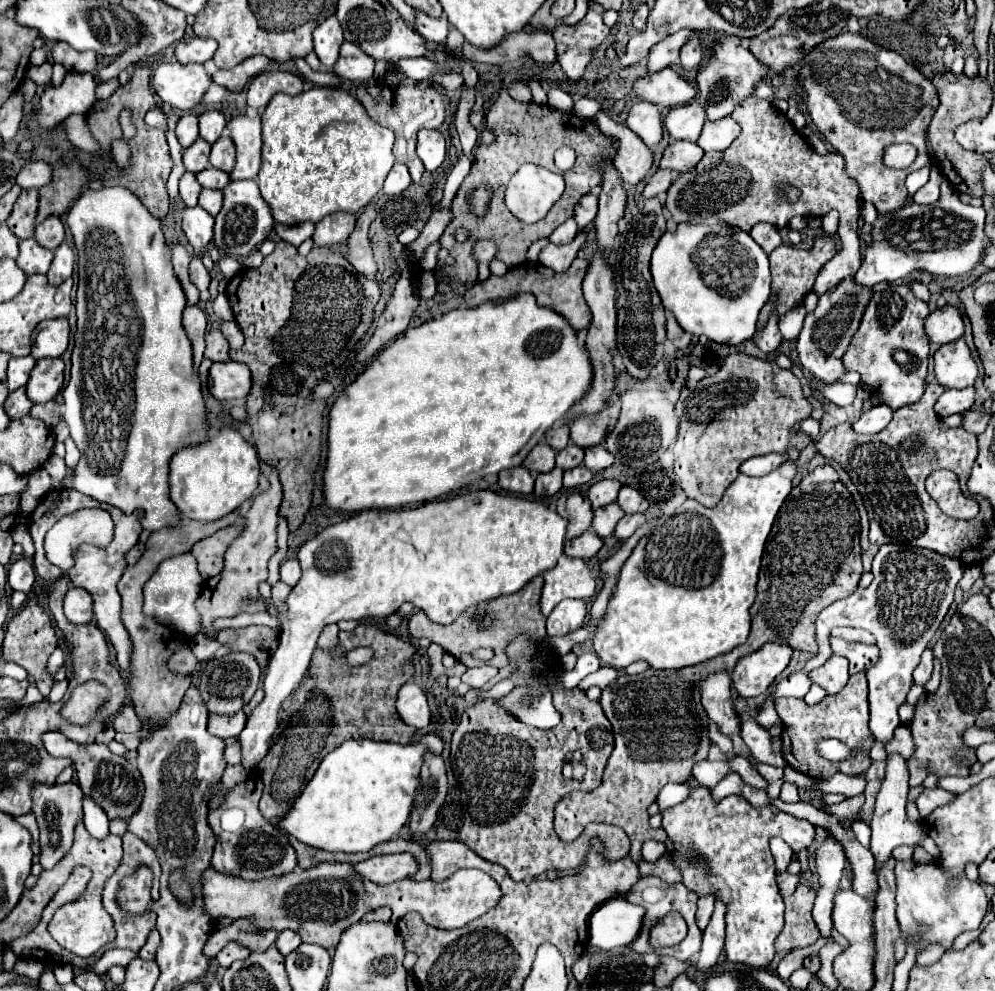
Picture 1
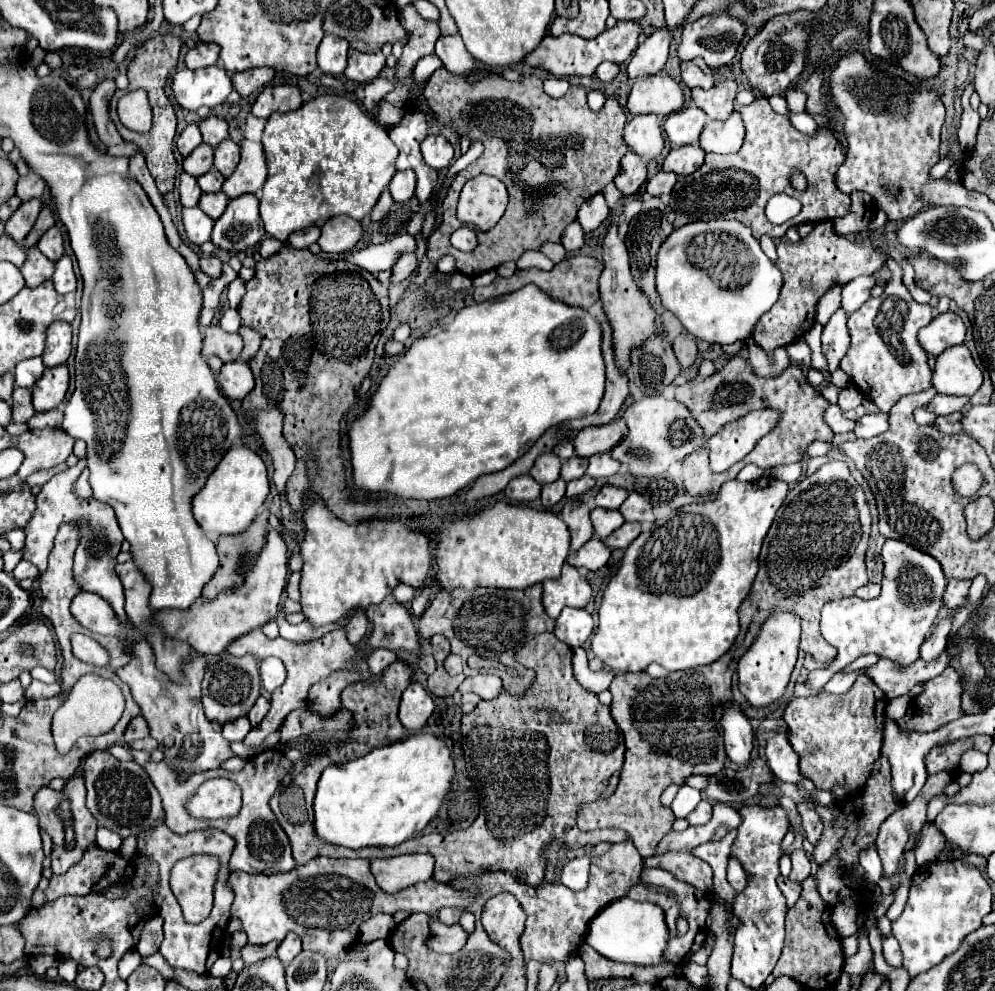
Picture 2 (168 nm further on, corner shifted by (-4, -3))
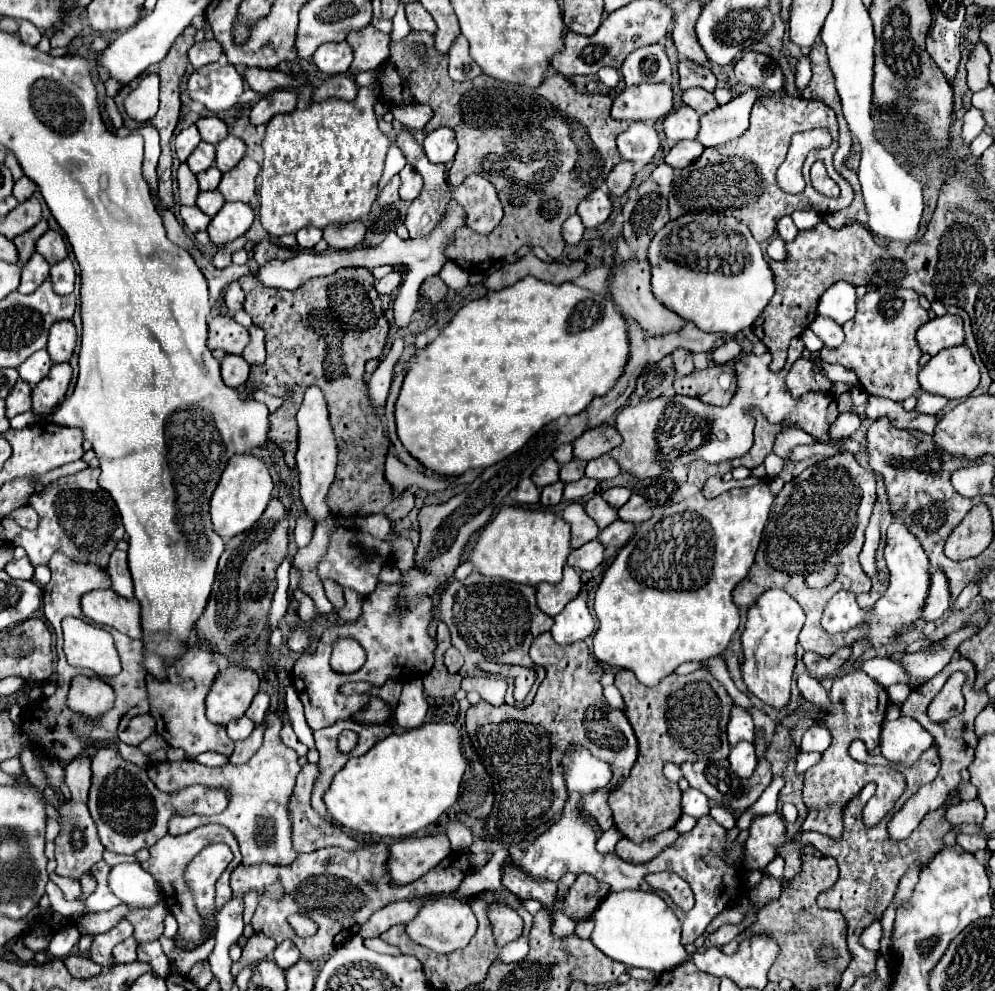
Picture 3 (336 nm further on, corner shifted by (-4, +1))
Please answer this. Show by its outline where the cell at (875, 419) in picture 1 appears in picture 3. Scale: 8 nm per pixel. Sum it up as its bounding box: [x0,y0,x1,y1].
[832,410,862,438]

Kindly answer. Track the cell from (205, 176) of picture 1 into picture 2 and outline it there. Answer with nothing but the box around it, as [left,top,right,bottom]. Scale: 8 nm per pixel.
[198,168,224,192]

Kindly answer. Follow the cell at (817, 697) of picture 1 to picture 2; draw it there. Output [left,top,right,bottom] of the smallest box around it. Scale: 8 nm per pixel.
[824,670,864,694]

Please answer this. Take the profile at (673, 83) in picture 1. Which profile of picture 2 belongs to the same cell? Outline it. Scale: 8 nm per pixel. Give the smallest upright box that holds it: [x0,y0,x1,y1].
[626,74,684,118]

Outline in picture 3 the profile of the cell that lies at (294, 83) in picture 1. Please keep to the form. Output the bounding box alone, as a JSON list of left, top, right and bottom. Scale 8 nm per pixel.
[250,90,296,126]

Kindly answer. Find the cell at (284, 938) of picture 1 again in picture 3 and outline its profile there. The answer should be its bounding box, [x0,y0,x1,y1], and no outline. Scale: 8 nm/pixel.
[272,940,300,970]

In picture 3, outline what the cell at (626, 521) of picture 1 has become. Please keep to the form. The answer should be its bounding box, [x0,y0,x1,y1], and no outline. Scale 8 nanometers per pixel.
[598,520,634,548]

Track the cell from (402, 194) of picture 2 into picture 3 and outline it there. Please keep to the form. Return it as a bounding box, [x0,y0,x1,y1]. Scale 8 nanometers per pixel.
[400,164,422,202]

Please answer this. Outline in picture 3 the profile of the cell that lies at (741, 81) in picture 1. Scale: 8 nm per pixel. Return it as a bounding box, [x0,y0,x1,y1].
[682,88,718,114]

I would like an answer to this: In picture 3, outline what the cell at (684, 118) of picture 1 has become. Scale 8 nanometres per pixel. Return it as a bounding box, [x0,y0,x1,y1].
[664,106,700,146]

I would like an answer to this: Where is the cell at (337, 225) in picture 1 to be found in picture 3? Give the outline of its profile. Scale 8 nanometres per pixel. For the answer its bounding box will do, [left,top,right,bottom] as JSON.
[324,222,366,250]

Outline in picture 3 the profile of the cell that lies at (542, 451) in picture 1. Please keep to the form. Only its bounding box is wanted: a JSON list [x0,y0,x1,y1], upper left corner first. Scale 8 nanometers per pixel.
[532,458,560,488]

